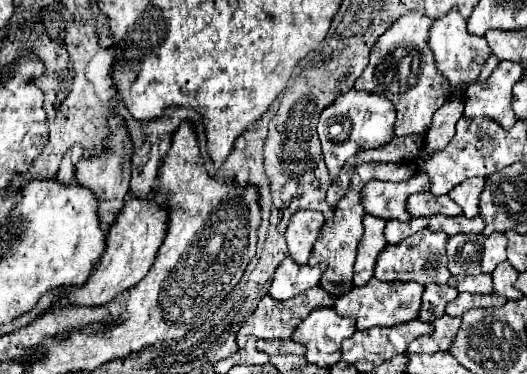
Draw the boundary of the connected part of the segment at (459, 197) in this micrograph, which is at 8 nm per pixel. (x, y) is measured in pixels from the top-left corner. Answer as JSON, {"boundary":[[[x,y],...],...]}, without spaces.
{"boundary":[[[470,178],[458,184],[448,196],[464,210],[464,216],[474,218],[480,214],[480,192],[484,190],[484,180],[486,178]]]}

